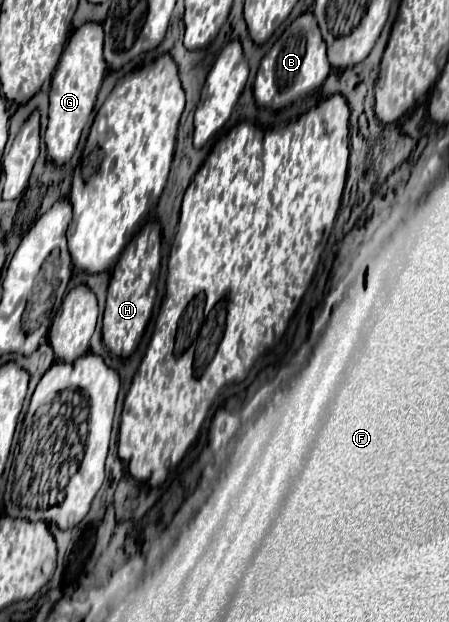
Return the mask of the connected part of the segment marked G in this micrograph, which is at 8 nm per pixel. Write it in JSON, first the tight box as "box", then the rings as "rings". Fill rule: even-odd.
{"box":[45,22,107,168],"rings":[[[89,22],[83,24],[79,30],[73,32],[71,40],[65,46],[61,62],[51,78],[49,90],[49,124],[45,130],[45,144],[49,160],[61,168],[65,162],[71,160],[81,132],[93,112],[97,92],[101,88],[103,76],[107,72],[107,64],[103,58],[103,28],[101,24]]]}

